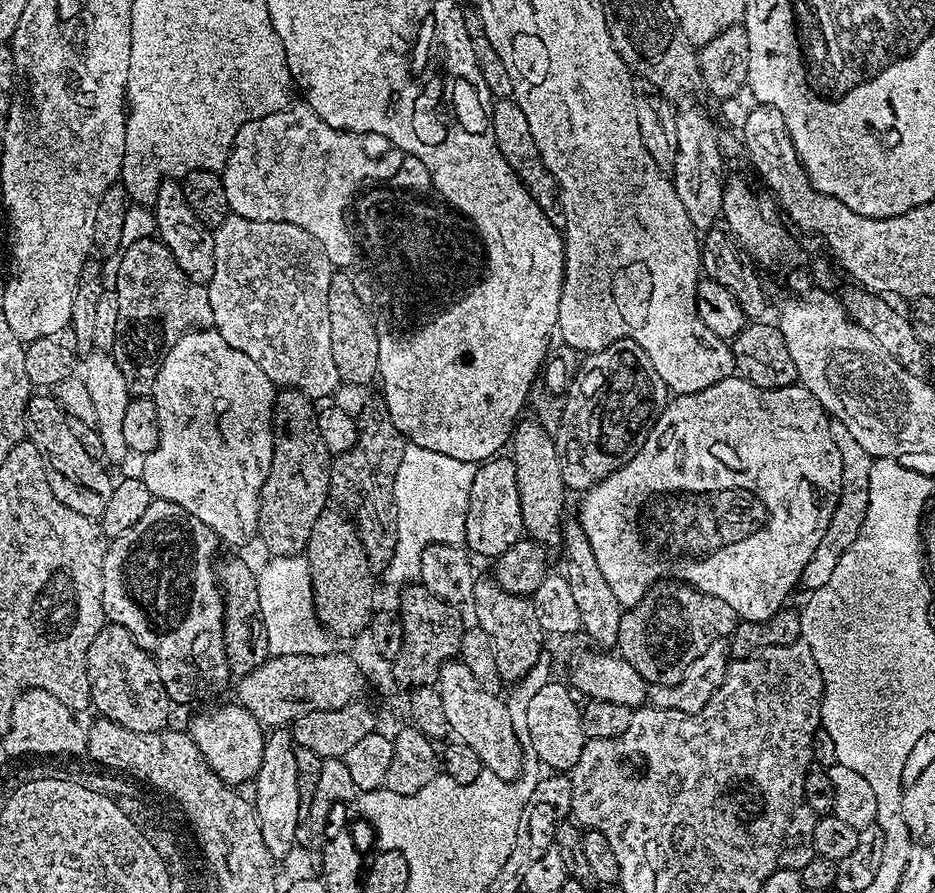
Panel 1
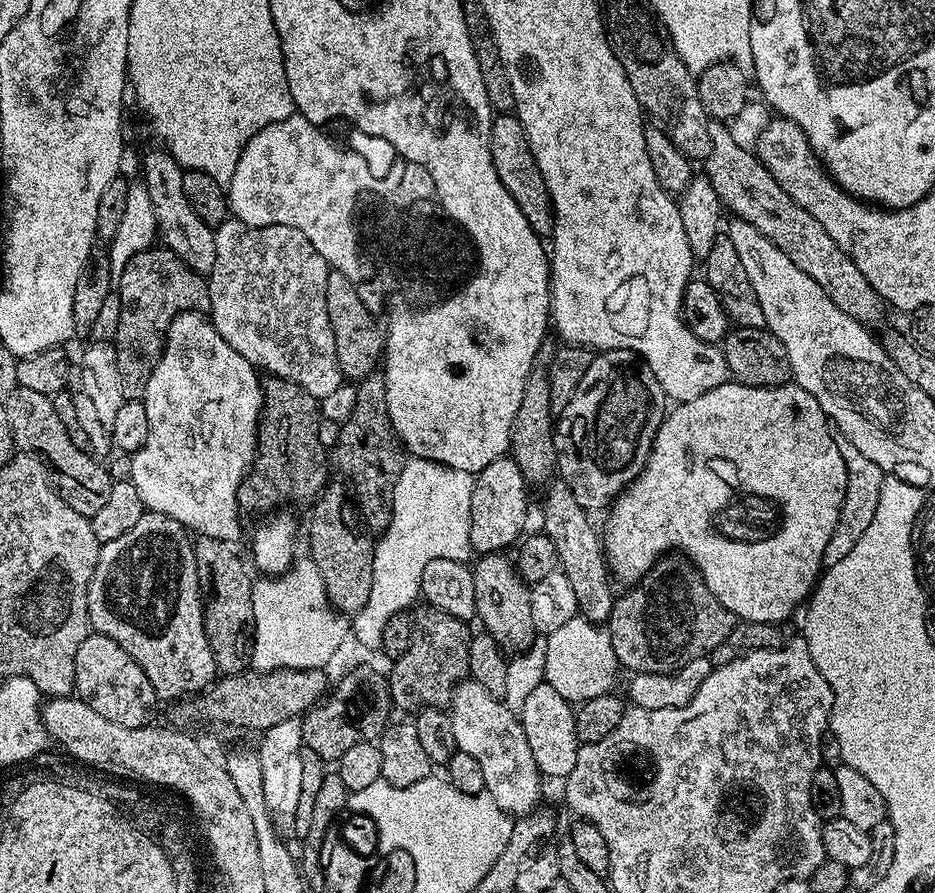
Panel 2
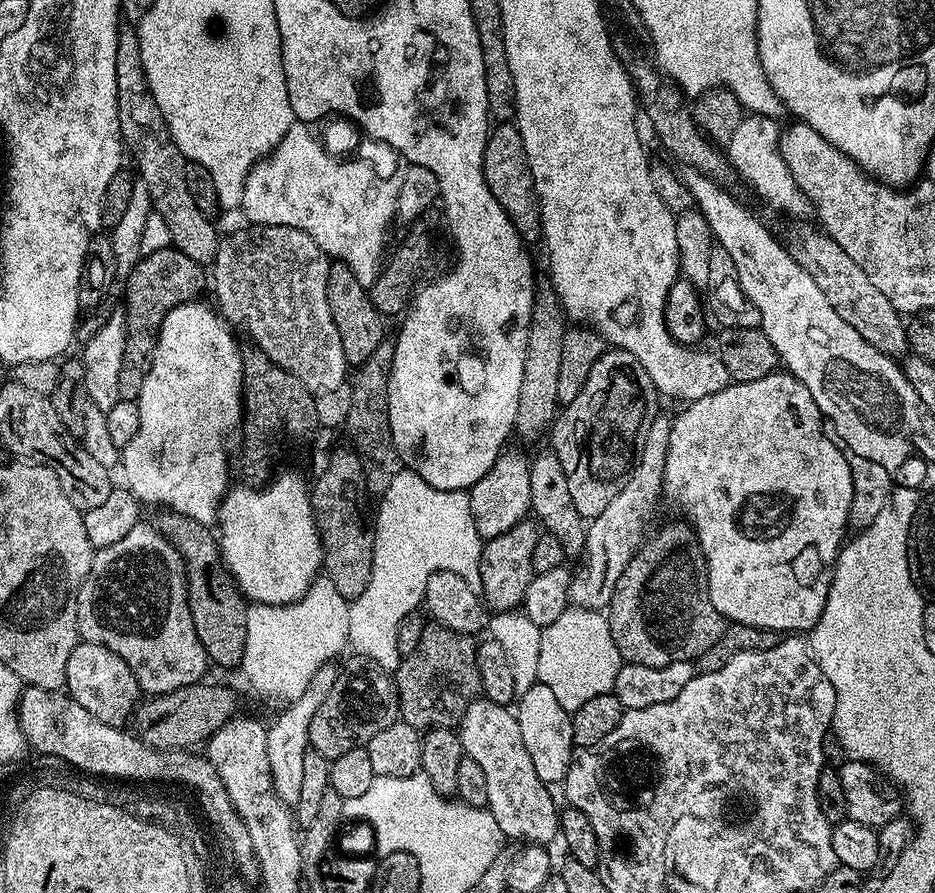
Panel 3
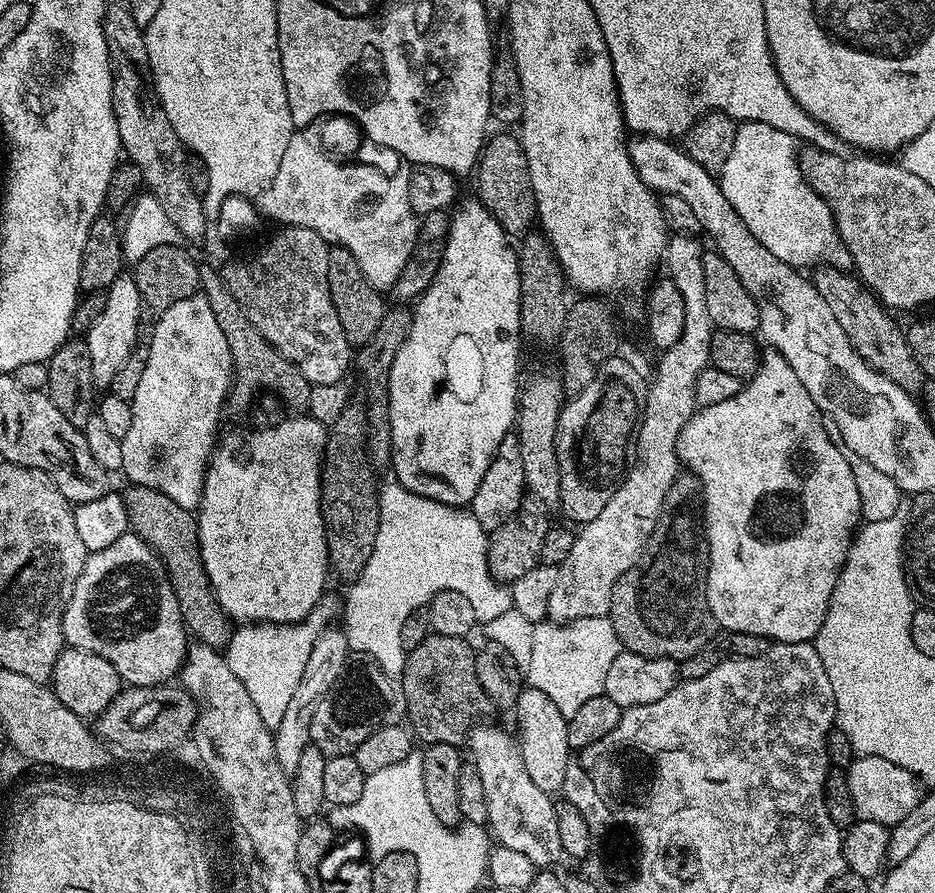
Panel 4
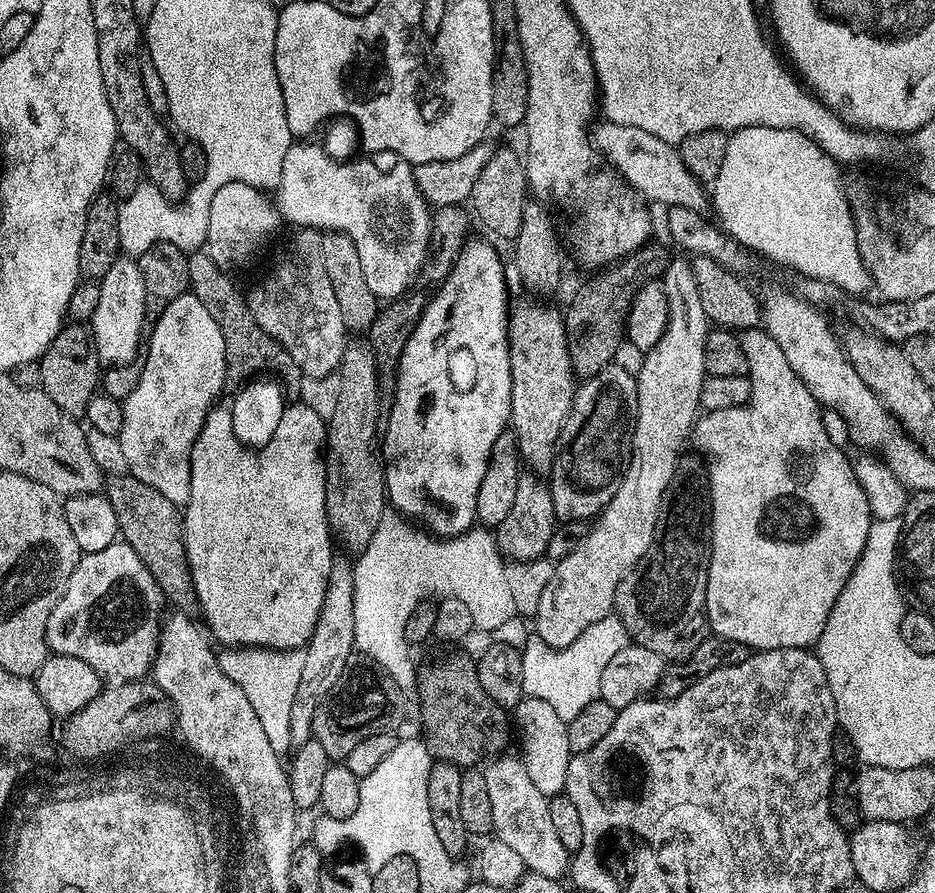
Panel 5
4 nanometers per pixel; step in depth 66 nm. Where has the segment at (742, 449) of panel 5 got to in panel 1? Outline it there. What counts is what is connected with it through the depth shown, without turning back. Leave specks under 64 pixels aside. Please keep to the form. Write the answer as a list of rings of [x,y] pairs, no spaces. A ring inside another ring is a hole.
[[[733,374],[701,392],[669,399],[646,442],[629,455],[623,468],[612,472],[604,480],[595,481],[581,495],[584,497],[580,500],[578,513],[580,525],[586,538],[590,538],[594,559],[621,606],[639,603],[661,583],[660,579],[664,579],[664,582],[683,582],[699,592],[722,598],[722,602],[727,602],[741,621],[765,620],[781,611],[789,603],[788,595],[797,591],[802,570],[806,570],[814,550],[818,550],[818,542],[822,542],[822,534],[826,534],[826,526],[830,526],[830,518],[834,518],[834,506],[838,506],[838,498],[842,494],[842,457],[830,434],[828,413],[803,386],[771,389],[767,393],[768,400],[760,396],[763,396],[761,389]]]

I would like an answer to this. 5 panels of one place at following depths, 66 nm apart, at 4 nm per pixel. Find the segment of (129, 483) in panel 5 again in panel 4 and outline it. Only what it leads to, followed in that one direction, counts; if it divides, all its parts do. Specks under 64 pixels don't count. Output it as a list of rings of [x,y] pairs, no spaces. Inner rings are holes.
[[[132,484],[128,489],[123,489],[122,495],[126,502],[129,529],[141,536],[158,553],[168,572],[174,598],[178,598],[178,610],[182,610],[184,627],[199,643],[217,650],[227,649],[234,624],[220,608],[220,603],[216,600],[208,581],[200,557],[195,515],[150,486]]]

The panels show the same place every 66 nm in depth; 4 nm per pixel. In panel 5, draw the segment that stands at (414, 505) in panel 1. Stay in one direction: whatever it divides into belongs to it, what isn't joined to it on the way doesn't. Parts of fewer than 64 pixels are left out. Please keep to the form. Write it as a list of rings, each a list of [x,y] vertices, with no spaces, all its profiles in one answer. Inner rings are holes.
[[[385,511],[378,522],[378,530],[374,530],[374,538],[370,538],[370,546],[355,557],[352,569],[354,570],[354,638],[356,639],[355,651],[361,657],[373,660],[404,693],[405,701],[416,700],[416,674],[418,664],[415,664],[407,652],[410,645],[404,641],[406,618],[414,606],[429,598],[443,598],[453,596],[458,602],[466,602],[470,609],[472,627],[479,632],[496,632],[507,629],[511,619],[518,616],[514,606],[514,598],[510,594],[510,585],[506,579],[506,560],[500,555],[496,545],[495,535],[483,526],[473,526],[459,536],[437,538],[423,531],[415,532],[413,525],[405,520],[403,515],[395,511]]]

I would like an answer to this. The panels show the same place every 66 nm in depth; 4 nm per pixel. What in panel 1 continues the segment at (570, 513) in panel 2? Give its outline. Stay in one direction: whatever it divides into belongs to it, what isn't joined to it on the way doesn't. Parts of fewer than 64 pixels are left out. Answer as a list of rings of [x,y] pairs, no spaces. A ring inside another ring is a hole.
[[[568,518],[563,521],[562,524],[562,549],[564,548],[564,568],[563,571],[566,573],[566,579],[568,581],[568,585],[570,586],[570,591],[574,594],[574,599],[576,605],[578,606],[578,614],[582,614],[582,622],[580,623],[580,627],[582,629],[583,635],[588,635],[590,639],[593,640],[594,643],[597,644],[597,649],[600,650],[612,650],[616,648],[616,643],[618,642],[618,626],[622,623],[622,606],[618,602],[618,598],[614,598],[614,590],[610,590],[609,584],[606,582],[606,578],[602,574],[602,570],[598,567],[598,562],[594,559],[594,550],[590,550],[590,538],[586,538],[586,534],[582,530],[582,526],[580,525],[579,519],[576,518]]]

